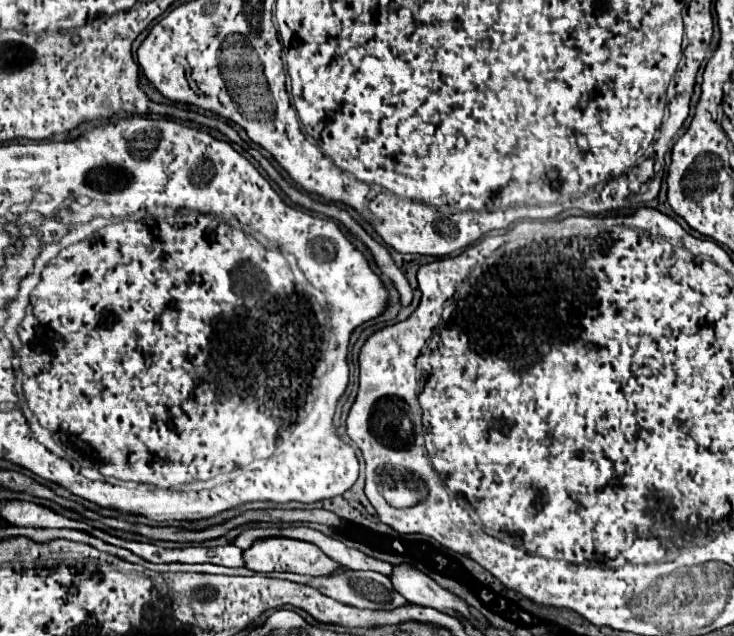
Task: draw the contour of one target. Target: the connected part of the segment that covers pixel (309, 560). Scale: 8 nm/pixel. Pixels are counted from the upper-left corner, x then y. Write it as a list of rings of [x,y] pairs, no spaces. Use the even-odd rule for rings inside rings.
[[[288,537],[258,539],[246,551],[242,551],[242,559],[244,559],[244,565],[252,571],[292,571],[292,573],[306,573],[306,575],[328,575],[332,571],[344,569],[340,563],[324,555],[316,545],[308,541],[288,539]]]

